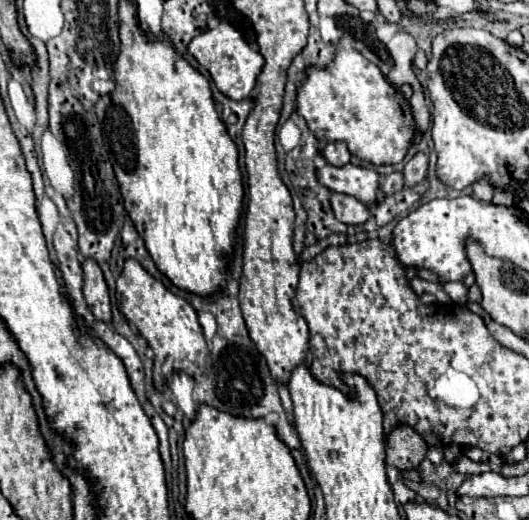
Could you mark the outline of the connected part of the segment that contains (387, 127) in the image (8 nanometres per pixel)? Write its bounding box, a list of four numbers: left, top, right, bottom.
[296,34,416,166]

